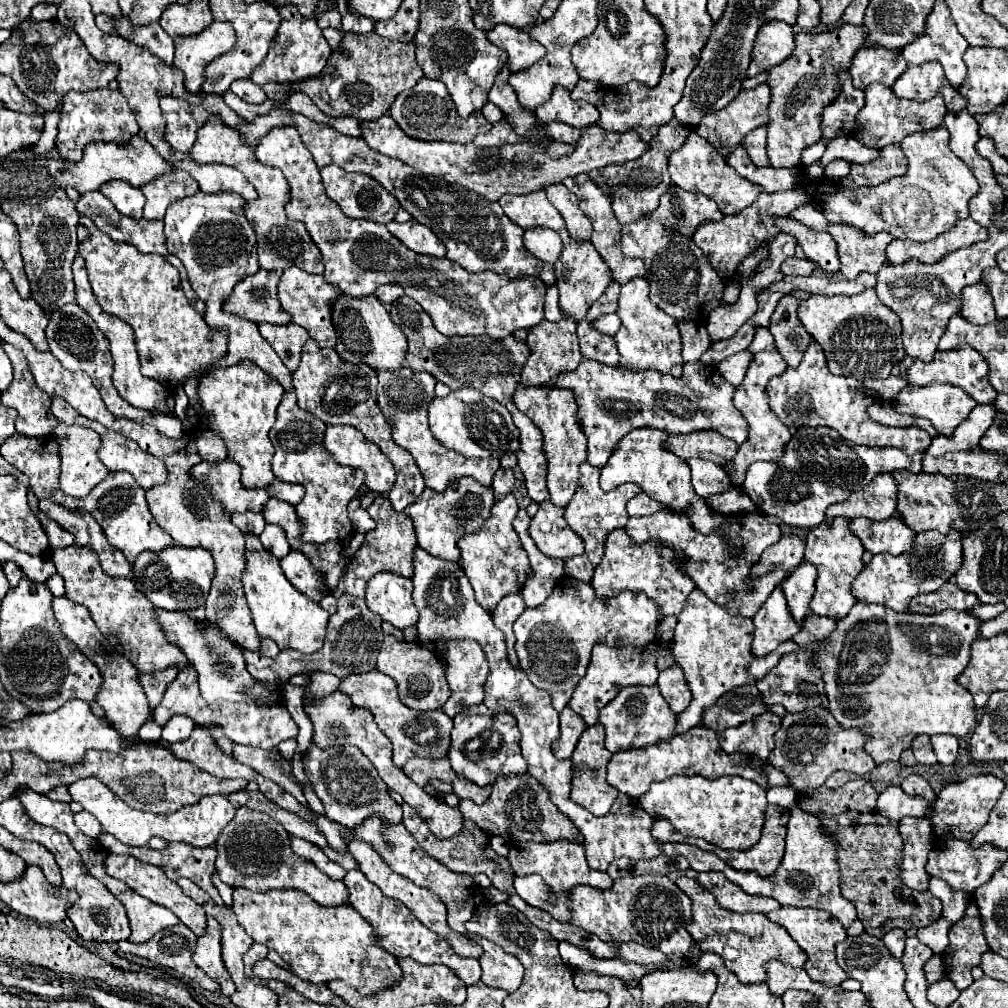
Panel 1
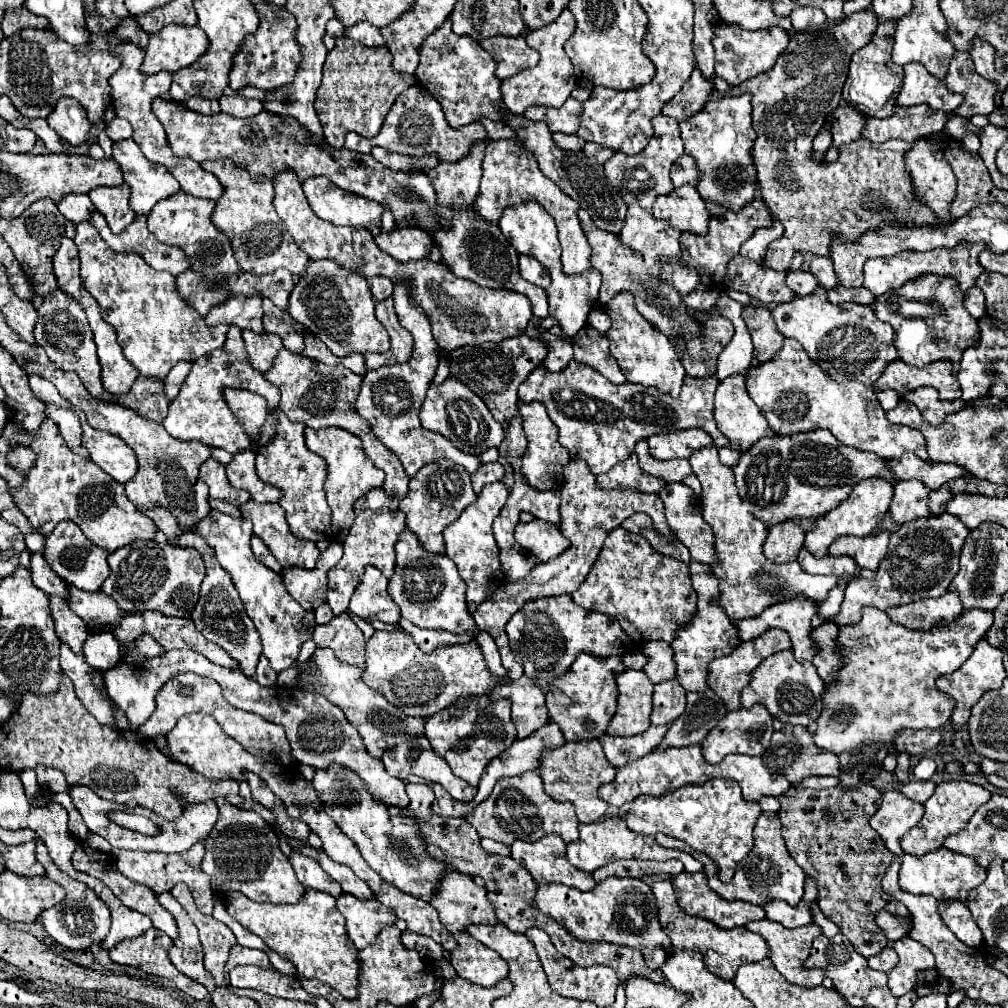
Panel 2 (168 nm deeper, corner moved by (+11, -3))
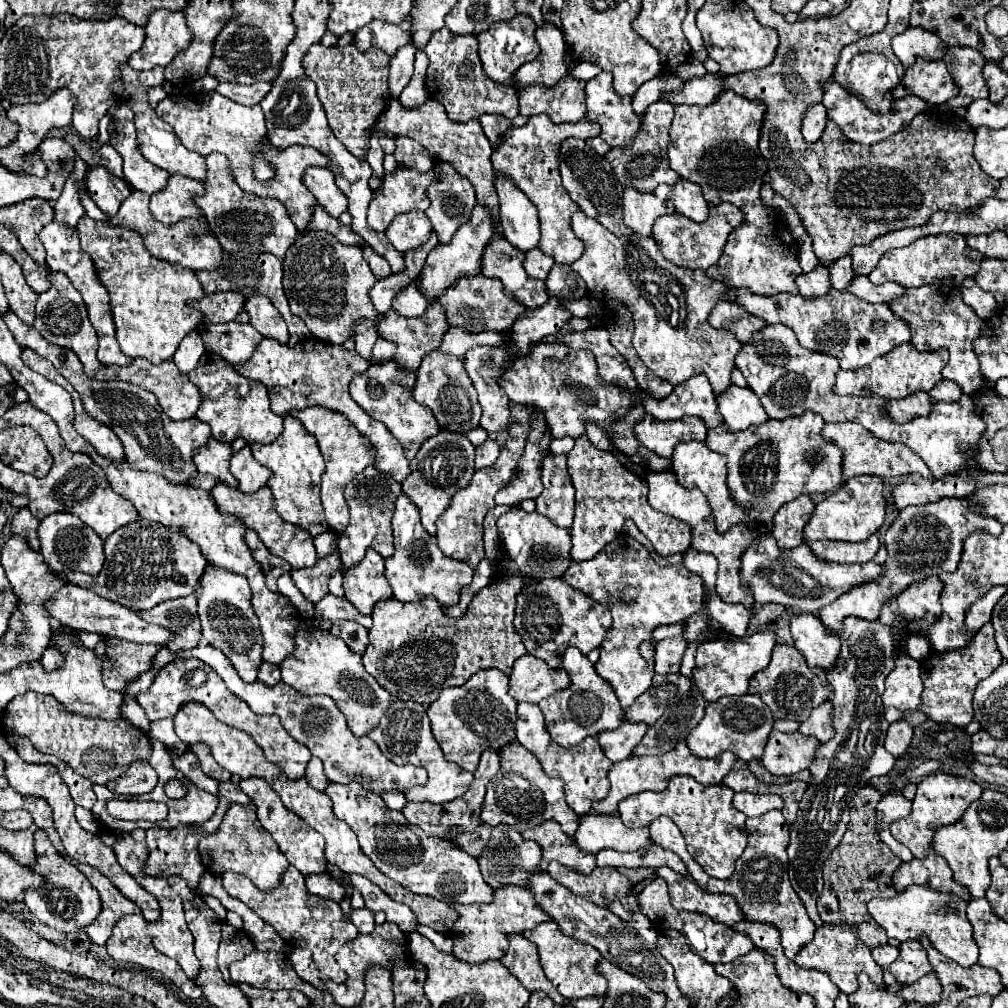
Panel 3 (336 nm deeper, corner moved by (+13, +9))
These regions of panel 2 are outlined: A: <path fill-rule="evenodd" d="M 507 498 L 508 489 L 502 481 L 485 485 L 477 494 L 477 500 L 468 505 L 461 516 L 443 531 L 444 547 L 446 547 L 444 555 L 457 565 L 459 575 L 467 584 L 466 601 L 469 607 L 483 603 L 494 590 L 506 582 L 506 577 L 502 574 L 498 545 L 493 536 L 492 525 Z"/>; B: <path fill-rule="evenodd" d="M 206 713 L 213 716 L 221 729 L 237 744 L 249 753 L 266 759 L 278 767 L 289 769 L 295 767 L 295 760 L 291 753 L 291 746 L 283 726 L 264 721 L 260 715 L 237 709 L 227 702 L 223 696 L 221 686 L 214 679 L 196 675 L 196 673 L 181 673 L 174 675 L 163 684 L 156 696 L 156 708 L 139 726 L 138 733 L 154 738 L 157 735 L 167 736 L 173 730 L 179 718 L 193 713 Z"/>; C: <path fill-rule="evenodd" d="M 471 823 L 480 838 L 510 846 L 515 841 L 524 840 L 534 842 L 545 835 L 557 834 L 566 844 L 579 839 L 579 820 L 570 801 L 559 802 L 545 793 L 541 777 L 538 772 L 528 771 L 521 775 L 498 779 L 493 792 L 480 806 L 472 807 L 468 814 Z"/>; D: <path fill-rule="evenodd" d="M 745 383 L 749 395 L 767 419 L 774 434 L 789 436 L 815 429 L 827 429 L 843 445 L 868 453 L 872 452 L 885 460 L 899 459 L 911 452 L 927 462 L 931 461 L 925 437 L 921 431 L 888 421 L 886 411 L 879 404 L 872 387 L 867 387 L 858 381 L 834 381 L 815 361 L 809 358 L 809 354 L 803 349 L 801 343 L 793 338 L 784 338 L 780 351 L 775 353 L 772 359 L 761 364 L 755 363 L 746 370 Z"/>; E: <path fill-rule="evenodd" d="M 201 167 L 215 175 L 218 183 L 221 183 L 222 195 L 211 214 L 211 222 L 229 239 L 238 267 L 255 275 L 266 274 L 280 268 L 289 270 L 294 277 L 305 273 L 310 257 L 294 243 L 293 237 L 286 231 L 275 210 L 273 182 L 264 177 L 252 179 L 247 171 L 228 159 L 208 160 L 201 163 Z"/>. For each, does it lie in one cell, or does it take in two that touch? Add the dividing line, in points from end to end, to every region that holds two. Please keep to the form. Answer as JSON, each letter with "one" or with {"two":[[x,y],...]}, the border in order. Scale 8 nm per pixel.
{"A":"one","B":"one","C":"one","D":"one","E":"one"}

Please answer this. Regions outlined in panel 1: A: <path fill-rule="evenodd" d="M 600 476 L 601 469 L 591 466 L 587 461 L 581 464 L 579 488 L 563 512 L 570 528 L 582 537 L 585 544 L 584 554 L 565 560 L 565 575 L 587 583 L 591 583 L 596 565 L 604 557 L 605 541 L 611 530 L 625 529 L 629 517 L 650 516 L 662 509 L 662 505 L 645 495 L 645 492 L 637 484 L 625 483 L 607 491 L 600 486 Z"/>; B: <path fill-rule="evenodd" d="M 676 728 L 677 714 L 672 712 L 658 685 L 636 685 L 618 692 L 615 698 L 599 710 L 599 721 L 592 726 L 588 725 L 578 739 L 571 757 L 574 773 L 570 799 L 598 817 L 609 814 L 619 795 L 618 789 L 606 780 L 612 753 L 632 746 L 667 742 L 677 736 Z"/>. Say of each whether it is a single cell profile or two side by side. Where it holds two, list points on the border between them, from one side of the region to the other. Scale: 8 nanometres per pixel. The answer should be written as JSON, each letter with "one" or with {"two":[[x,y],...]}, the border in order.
{"A":{"two":[[642,491],[636,493],[626,503],[628,517]]},"B":{"two":[[599,720],[604,728],[605,747],[611,753]]}}

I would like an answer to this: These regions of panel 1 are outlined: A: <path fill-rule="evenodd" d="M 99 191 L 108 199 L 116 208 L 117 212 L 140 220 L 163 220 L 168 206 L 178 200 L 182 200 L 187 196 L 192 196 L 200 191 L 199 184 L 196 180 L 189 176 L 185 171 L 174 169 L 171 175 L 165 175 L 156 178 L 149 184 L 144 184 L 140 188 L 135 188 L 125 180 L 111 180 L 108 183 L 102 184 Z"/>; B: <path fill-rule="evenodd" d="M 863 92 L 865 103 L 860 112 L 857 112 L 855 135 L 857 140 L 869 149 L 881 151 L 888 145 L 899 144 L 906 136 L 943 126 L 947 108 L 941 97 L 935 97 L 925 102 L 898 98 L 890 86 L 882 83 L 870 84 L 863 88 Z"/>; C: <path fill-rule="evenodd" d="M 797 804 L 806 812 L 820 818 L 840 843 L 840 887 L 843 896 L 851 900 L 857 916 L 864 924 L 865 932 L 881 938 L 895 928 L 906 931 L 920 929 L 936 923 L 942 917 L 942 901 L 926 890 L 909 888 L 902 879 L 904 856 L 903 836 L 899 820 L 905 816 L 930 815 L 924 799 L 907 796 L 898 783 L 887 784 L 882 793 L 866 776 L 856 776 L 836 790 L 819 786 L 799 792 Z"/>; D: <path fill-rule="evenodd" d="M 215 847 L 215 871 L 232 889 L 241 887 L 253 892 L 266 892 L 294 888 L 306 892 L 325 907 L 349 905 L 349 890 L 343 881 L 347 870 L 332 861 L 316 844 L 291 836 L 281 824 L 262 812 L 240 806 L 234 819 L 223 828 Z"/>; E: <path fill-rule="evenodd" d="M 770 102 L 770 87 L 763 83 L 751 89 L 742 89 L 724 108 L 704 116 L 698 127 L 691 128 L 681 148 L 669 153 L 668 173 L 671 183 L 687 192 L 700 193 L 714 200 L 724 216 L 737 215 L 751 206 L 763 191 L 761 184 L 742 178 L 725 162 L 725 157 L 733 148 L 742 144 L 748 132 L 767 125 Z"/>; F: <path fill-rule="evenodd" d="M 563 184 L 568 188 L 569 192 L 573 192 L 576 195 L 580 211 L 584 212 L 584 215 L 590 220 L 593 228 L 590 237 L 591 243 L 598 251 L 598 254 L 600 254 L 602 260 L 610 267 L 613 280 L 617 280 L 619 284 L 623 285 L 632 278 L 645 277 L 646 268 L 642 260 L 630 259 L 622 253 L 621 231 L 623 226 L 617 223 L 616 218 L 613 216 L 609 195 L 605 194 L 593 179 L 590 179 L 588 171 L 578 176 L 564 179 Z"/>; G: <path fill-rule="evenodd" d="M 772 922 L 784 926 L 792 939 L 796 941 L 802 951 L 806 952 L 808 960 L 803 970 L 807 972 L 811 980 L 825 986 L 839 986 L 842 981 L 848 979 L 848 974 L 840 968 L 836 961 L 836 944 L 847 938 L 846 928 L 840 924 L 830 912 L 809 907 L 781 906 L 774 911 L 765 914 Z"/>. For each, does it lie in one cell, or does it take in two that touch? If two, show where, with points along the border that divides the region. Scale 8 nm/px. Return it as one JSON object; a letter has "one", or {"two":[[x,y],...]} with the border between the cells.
{"A":{"two":[[140,188],[145,198],[142,208],[143,217]]},"B":"one","C":{"two":[[879,793],[876,800],[876,810],[882,815],[898,821]]},"D":{"two":[[291,836],[289,847],[297,855],[308,859],[334,879],[342,880]]},"E":{"two":[[694,128],[709,142],[724,157]]},"F":"one","G":"one"}

